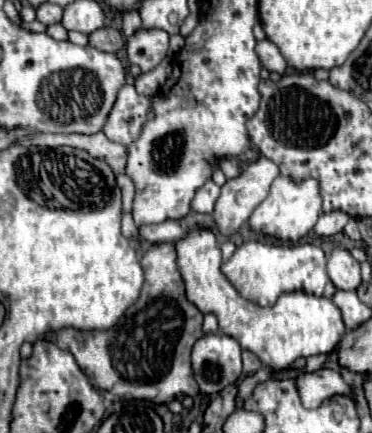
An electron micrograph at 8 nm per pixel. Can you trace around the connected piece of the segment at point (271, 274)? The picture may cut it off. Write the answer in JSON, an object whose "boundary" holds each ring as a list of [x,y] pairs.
{"boundary":[[[245,242],[241,244],[235,254],[221,266],[223,274],[235,286],[235,290],[259,304],[259,306],[273,306],[277,298],[285,292],[309,292],[317,294],[329,282],[325,272],[327,258],[319,246],[313,244],[291,244],[291,246],[277,246],[277,244],[263,244],[263,242]]]}

